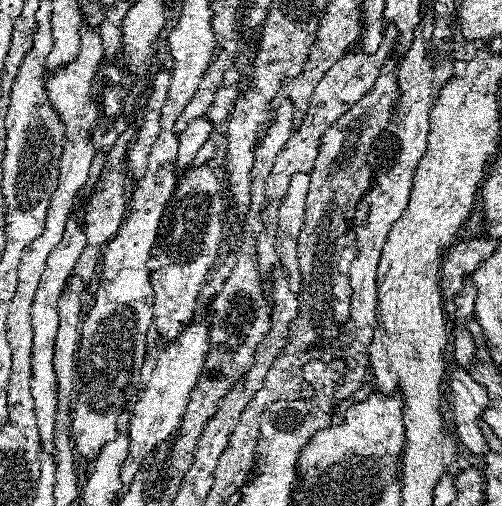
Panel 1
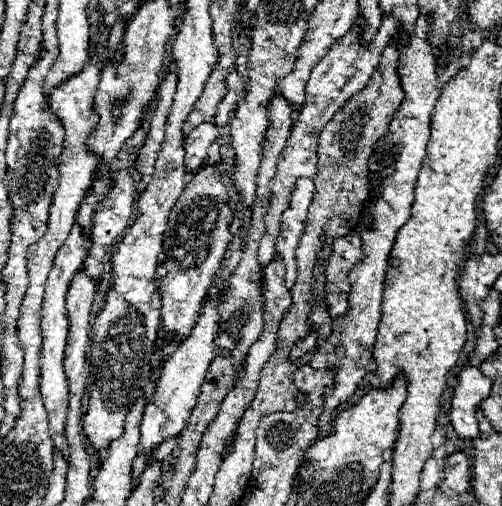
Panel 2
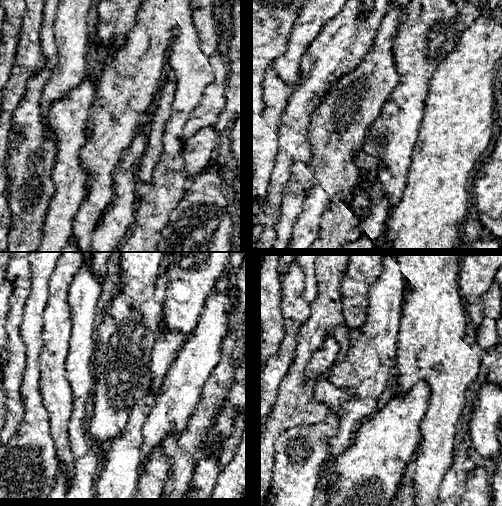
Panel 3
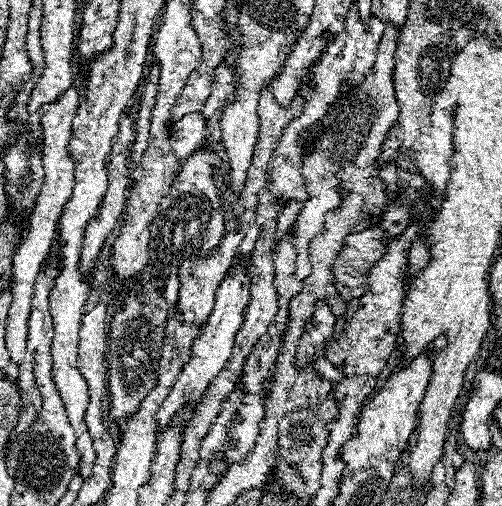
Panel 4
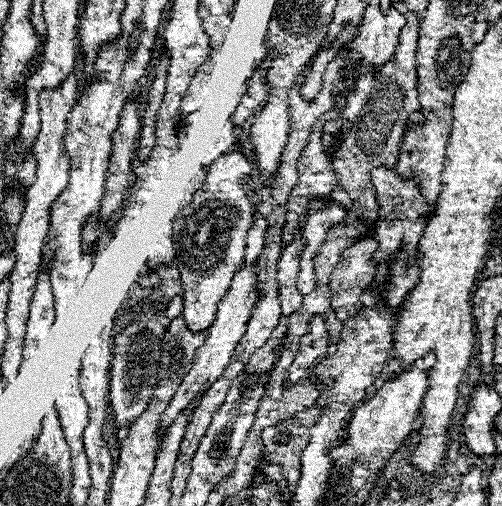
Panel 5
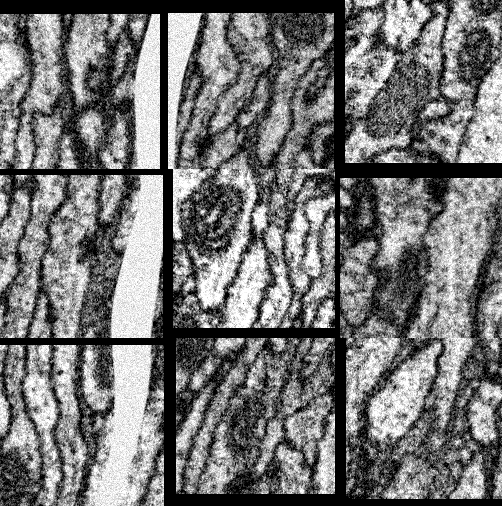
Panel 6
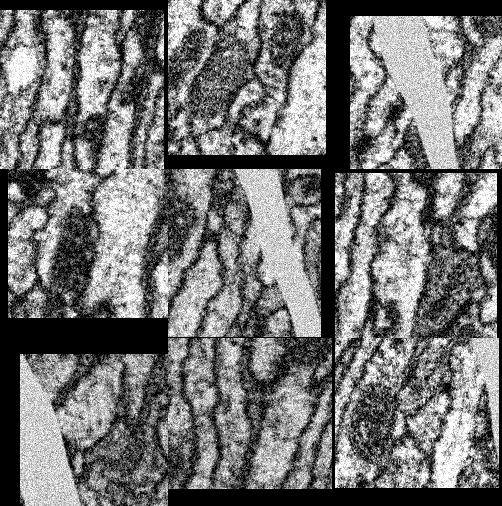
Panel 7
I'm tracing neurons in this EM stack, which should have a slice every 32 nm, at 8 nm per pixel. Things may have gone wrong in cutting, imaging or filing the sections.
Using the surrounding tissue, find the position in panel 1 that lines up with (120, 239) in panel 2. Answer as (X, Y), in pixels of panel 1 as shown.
(114, 237)

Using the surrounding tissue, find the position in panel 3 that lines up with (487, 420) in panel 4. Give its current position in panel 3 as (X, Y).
(495, 432)

